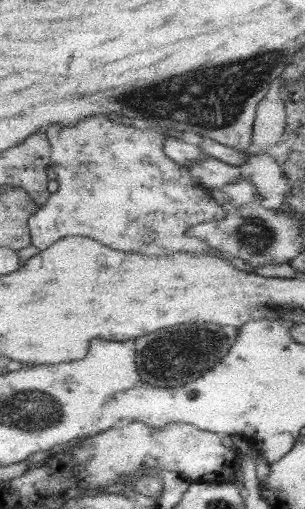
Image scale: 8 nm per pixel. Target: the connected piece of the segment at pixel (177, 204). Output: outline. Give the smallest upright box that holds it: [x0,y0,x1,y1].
[29,115,253,272]

